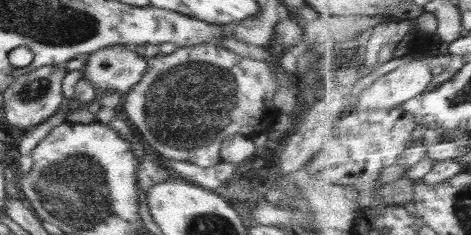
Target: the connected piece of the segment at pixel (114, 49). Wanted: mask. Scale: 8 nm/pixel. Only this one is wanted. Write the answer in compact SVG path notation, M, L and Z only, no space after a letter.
M114 45L90 54L82 72L83 78L94 86L99 100L114 92L125 95L140 82L146 70L145 56L134 52L132 47Z

